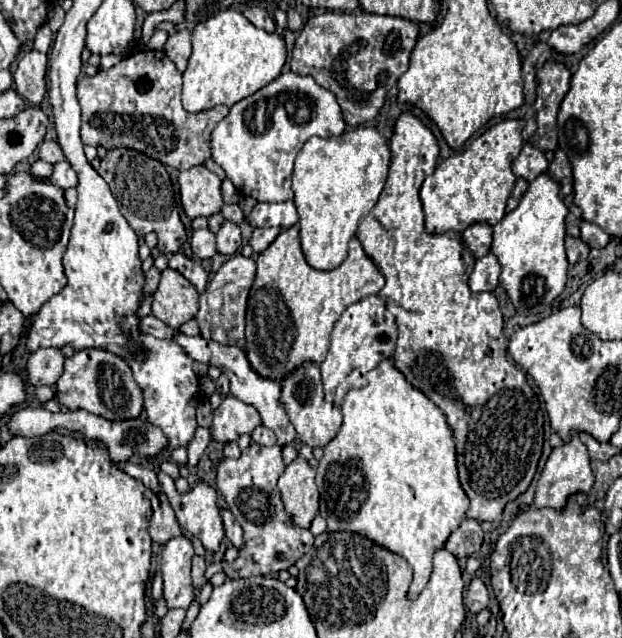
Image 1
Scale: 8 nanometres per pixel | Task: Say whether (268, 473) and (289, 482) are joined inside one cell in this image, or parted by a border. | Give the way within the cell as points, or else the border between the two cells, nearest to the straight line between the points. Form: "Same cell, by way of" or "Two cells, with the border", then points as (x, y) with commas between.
Two cells, with the border (285, 465), (285, 470), (277, 481), (282, 500), (286, 510), (293, 516), (294, 524), (308, 529)

